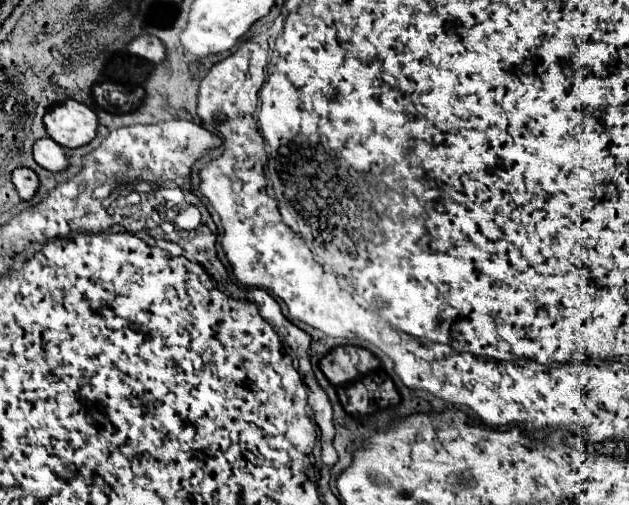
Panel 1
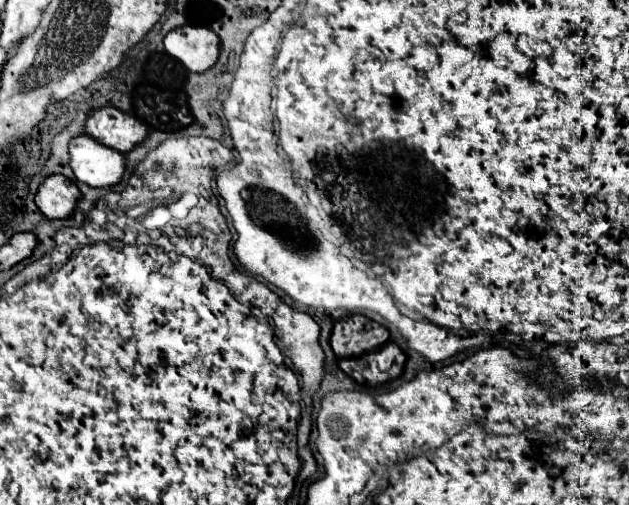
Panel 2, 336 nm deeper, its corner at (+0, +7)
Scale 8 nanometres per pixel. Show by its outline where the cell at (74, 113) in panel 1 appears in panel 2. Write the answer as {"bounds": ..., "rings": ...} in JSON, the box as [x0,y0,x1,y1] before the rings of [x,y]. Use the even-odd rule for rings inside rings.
{"bounds":[85,107,149,153],"rings":[[[115,107],[95,109],[95,113],[87,119],[85,127],[87,135],[91,135],[103,145],[119,149],[121,153],[131,151],[149,135],[149,129],[139,119]]]}

